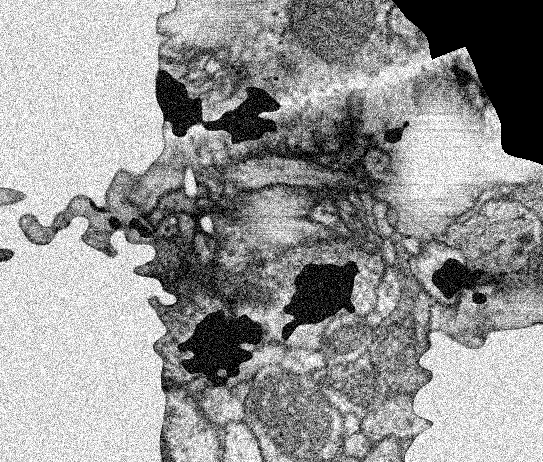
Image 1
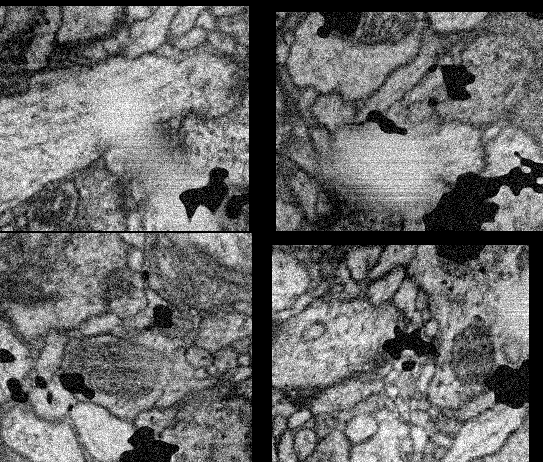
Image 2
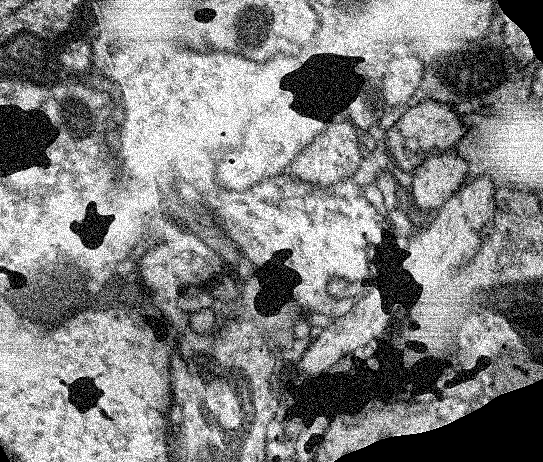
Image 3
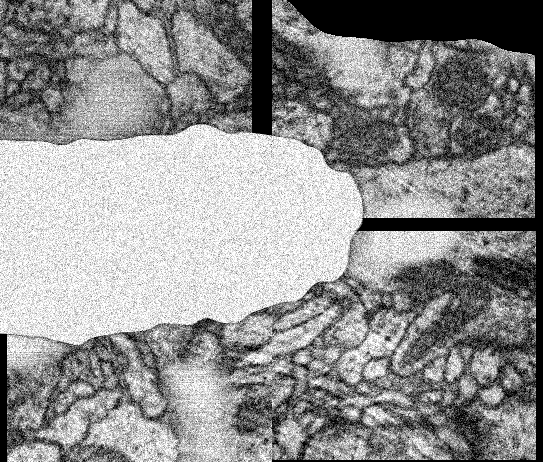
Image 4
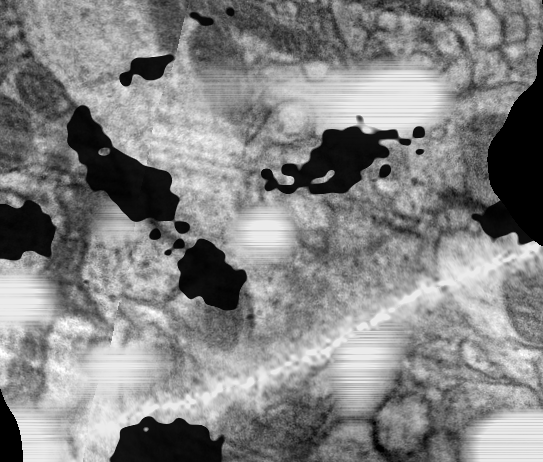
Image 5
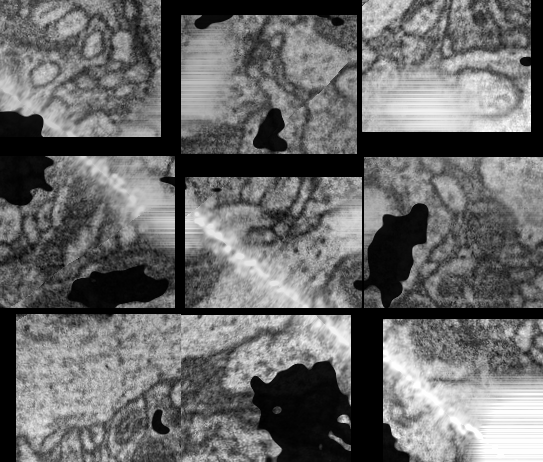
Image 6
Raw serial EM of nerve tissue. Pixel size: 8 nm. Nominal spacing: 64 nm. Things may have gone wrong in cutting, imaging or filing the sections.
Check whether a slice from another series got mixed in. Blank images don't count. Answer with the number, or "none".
3

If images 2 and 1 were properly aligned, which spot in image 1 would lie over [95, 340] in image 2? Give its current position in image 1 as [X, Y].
[291, 376]

